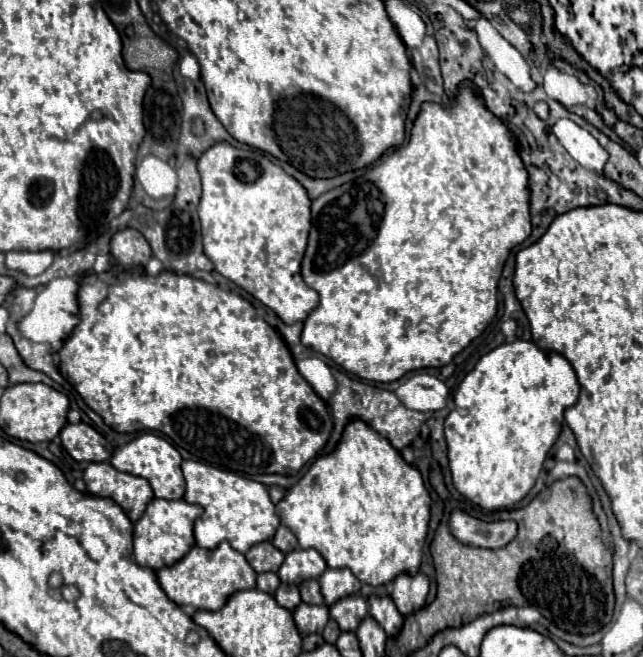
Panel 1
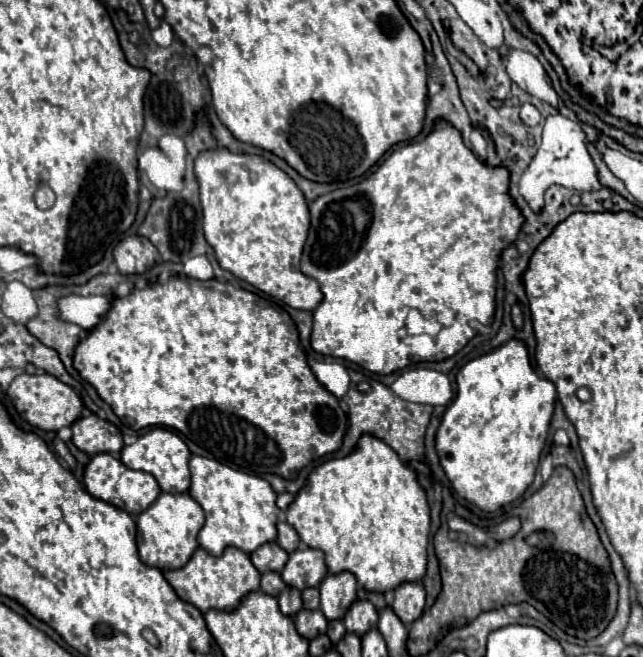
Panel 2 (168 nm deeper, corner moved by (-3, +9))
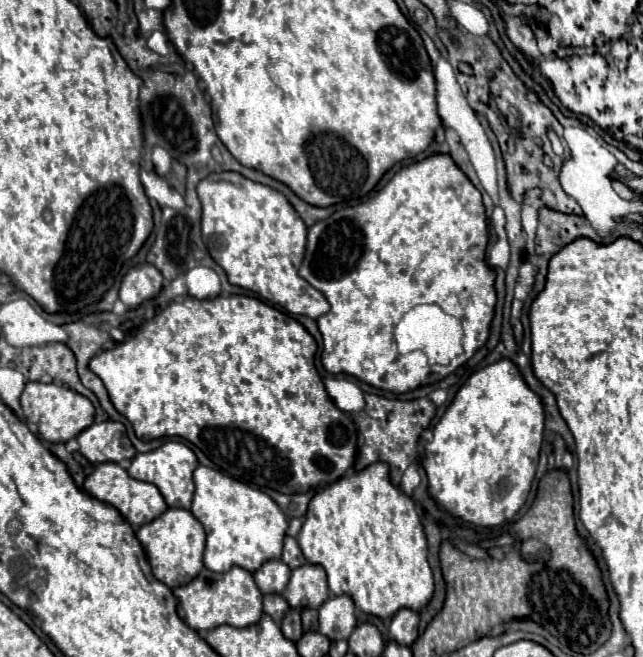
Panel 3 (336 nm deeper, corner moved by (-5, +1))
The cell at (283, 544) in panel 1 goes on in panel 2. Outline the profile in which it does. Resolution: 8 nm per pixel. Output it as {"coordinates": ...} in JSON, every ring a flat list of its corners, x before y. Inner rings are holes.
{"coordinates":[[284,520,278,522,278,540,276,540,276,542,278,542,280,548,284,548,286,552,294,552,294,550,298,550,298,548,302,546,296,530,294,530,288,522,284,522]]}

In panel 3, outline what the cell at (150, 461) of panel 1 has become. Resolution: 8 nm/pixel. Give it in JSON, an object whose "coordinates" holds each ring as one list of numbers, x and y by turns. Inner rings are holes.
{"coordinates":[[172,440,172,442,166,442,166,444,162,444,160,448,152,450,152,452,136,454,132,458,130,468,128,468,128,474,136,480,156,484,170,508,186,508,188,510,190,504,192,504,192,496,194,496,192,472,196,470,196,466,198,466,198,460,196,460,194,452,186,444]]}

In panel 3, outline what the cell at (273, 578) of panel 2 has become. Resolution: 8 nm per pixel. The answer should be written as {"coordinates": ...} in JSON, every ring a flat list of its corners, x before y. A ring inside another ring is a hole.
{"coordinates":[[264,594,264,612,272,616,274,622,280,624,280,618,284,618,288,610,288,602,280,594]]}

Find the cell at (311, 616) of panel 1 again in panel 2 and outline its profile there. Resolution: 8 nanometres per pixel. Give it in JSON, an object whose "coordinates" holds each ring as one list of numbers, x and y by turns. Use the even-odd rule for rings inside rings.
{"coordinates":[[300,610,294,616,294,624,296,624,298,634,306,640,326,634,326,628,328,628,328,620,324,618,324,614,320,610]]}

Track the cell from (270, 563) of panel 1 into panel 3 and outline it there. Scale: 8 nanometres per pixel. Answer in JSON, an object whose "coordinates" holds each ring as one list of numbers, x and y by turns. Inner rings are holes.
{"coordinates":[[268,560,254,572,254,580,264,594,282,594,284,586,288,584,288,578,290,568,282,560]]}

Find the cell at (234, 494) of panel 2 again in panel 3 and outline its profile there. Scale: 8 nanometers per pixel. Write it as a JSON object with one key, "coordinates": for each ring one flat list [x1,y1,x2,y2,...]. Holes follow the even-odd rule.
{"coordinates":[[198,466,194,470,194,484,196,492,190,510,206,530,204,566,208,570,224,572,232,566,242,566,248,572,254,572,262,566,262,562,280,558,288,520,268,494,208,466]]}

